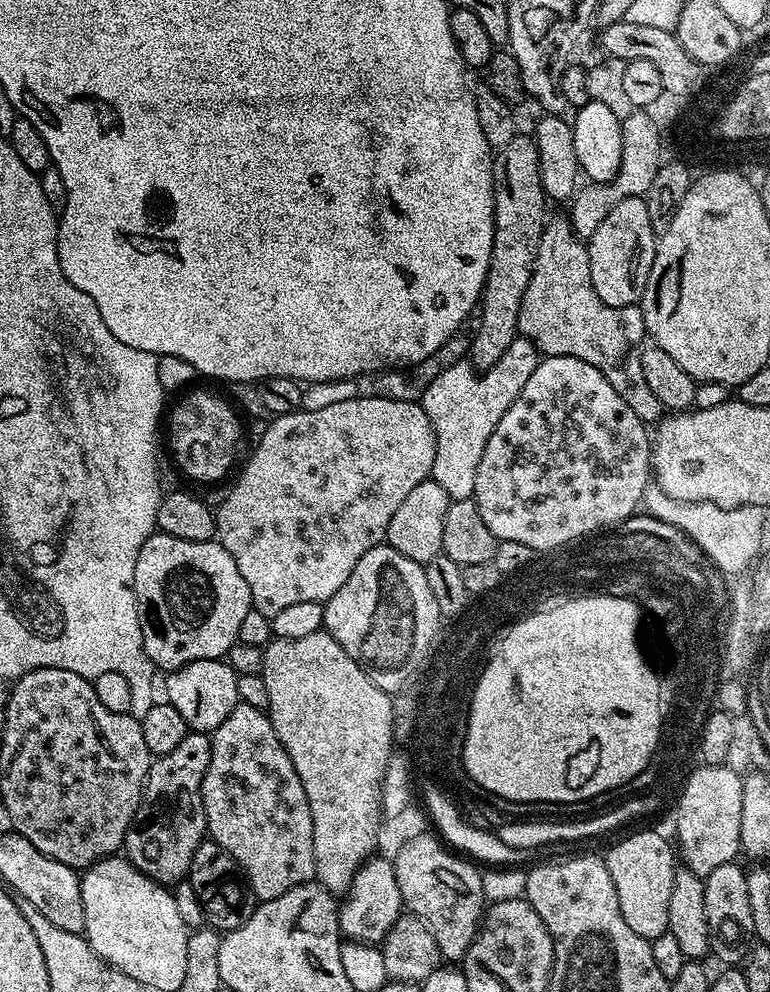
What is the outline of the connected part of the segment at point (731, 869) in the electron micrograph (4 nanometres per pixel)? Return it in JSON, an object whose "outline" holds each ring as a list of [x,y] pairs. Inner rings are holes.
{"outline":[[[739,863],[723,864],[711,869],[708,875],[703,877],[704,893],[706,894],[706,918],[708,919],[708,931],[712,937],[710,940],[710,952],[721,960],[721,965],[736,966],[743,961],[754,940],[754,917],[750,914],[750,890],[746,890],[746,878],[748,872],[739,868]]]}

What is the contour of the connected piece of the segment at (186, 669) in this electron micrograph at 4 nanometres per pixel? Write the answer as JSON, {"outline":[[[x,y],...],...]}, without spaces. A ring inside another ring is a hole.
{"outline":[[[223,659],[190,662],[181,668],[171,669],[167,673],[167,676],[168,681],[164,684],[164,692],[168,695],[165,696],[167,703],[172,704],[174,710],[178,710],[178,714],[182,714],[182,718],[186,718],[186,722],[191,731],[212,733],[215,728],[222,726],[222,722],[226,722],[230,710],[234,710],[236,705],[240,703],[238,675],[232,669],[231,665]]]}

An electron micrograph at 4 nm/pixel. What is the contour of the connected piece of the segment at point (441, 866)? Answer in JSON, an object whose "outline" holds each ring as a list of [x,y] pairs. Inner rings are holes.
{"outline":[[[416,836],[409,844],[402,845],[400,853],[394,856],[394,867],[404,908],[427,924],[445,961],[463,961],[482,927],[486,911],[481,869],[449,850],[439,839],[431,840],[428,836]]]}

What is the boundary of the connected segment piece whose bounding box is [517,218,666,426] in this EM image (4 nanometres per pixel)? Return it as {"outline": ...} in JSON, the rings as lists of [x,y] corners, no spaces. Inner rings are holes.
{"outline":[[[567,218],[549,219],[544,225],[541,240],[538,242],[536,261],[533,262],[532,277],[526,286],[524,297],[521,298],[517,333],[530,341],[537,352],[544,356],[569,356],[582,362],[590,362],[590,366],[597,368],[606,378],[606,382],[614,386],[615,392],[626,402],[626,406],[630,406],[630,410],[634,410],[634,414],[638,414],[645,425],[655,425],[665,415],[662,402],[654,398],[646,378],[642,378],[642,366],[636,353],[646,340],[644,315],[635,304],[608,306],[598,298],[591,282],[588,245],[572,231],[572,221]]]}

